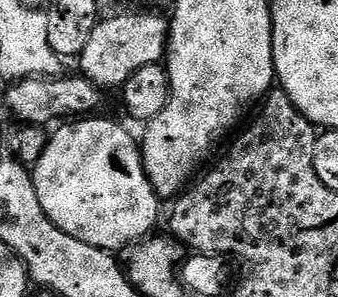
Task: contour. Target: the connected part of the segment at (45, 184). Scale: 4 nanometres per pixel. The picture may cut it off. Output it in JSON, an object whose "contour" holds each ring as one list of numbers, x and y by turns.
{"contour":[[86,116,81,120,67,121,65,124,59,125,62,127,55,134,51,133,49,135,43,154,40,156,38,162,32,166,34,183,36,184,36,196,40,196,40,208,44,208,48,220,52,220,52,224,56,224,56,228,60,228,60,232,68,232,68,236,76,236,76,240,80,240,92,248,100,248,101,250,109,250,111,252,119,252,118,250,122,249,125,251,127,248,133,247,135,244,143,241,153,231,150,229,158,222,160,199,146,175,145,165,142,162,142,151,139,143,136,141,135,135,133,138,118,122,109,122,106,118,98,117]]}

